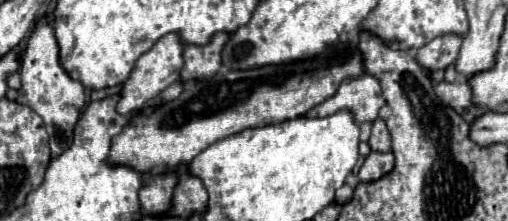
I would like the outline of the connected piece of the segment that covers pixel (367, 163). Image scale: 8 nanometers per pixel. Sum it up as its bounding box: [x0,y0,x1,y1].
[358,152,394,182]

